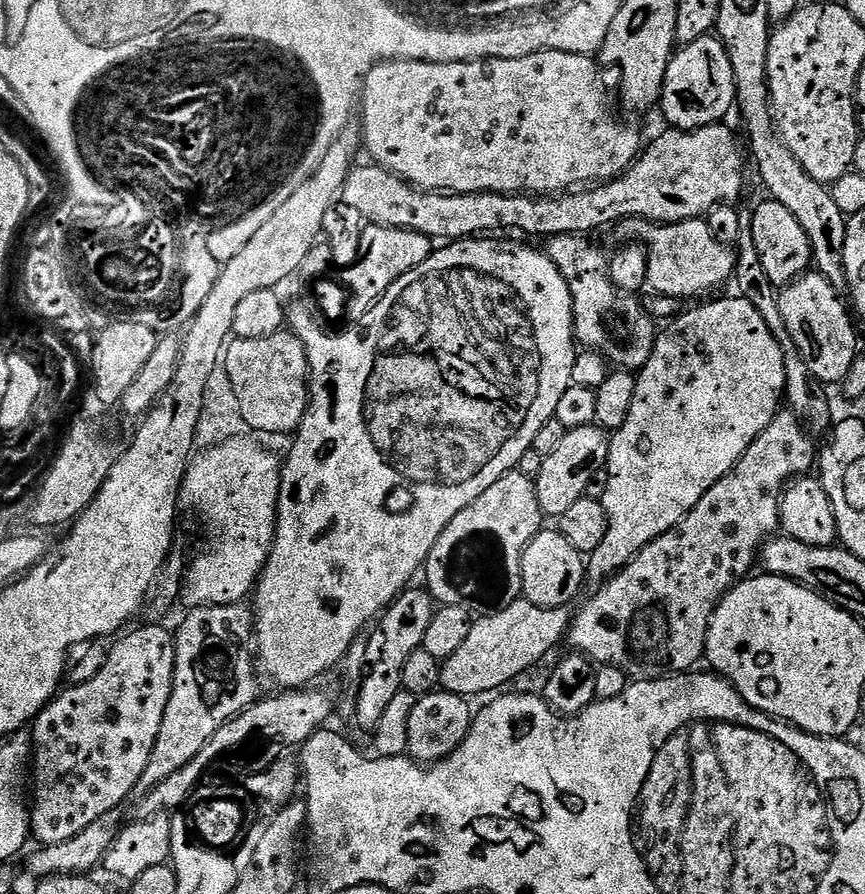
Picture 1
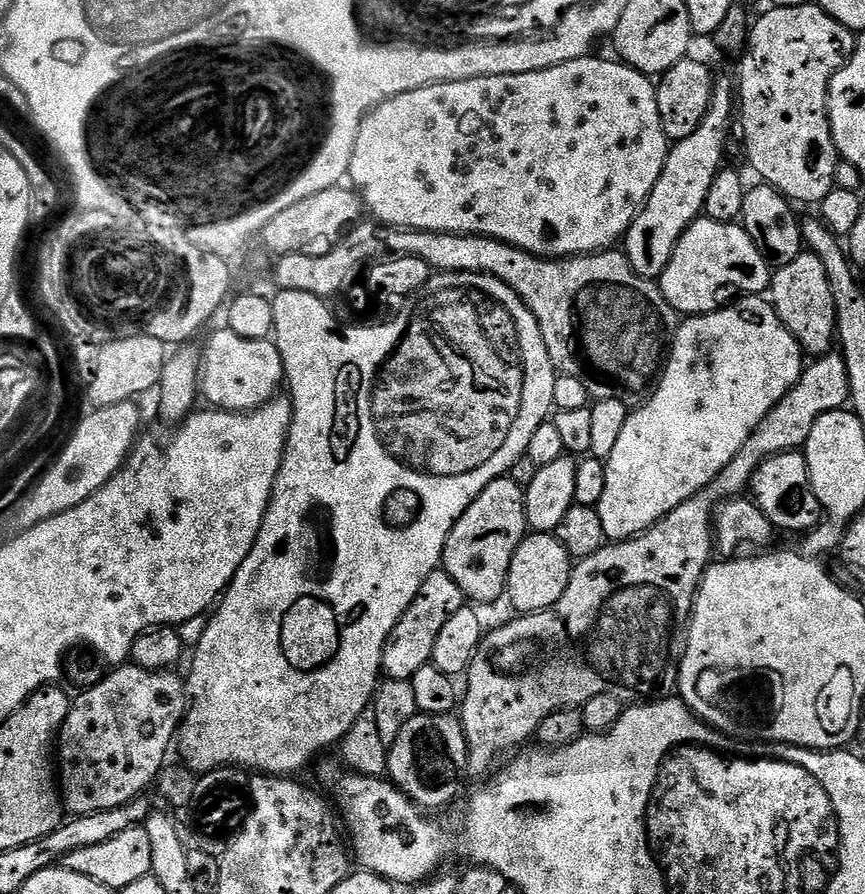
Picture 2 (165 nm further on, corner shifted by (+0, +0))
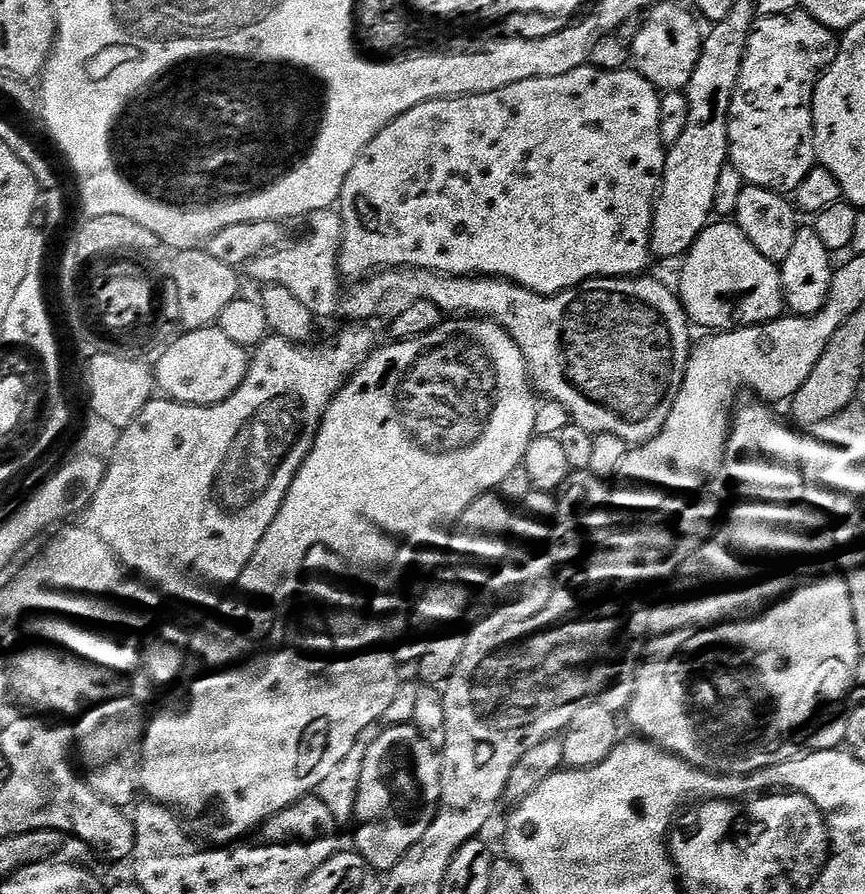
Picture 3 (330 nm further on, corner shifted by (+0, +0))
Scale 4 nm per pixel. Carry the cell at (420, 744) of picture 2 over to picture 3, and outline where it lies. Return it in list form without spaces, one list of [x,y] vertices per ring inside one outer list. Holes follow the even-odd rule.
[[[411,723],[389,727],[369,746],[368,753],[363,753],[362,786],[355,815],[357,821],[364,823],[356,832],[356,848],[364,855],[361,856],[363,863],[381,874],[394,871],[400,863],[403,865],[429,839],[446,799],[446,768],[440,765],[437,745],[429,742],[428,737]]]

